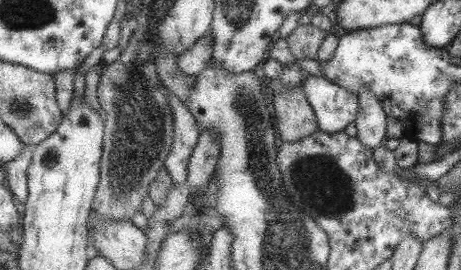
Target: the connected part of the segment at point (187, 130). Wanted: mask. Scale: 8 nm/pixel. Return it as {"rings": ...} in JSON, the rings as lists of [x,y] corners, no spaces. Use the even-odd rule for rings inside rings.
{"rings":[[[166,85],[164,92],[168,95],[168,103],[171,104],[172,115],[176,121],[175,145],[172,146],[172,153],[168,154],[166,169],[170,172],[175,185],[185,188],[188,183],[188,166],[200,141],[202,129],[190,108]]]}

